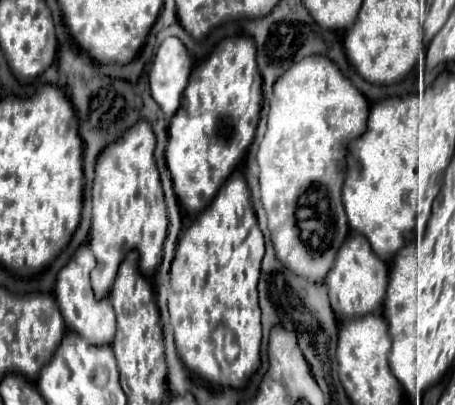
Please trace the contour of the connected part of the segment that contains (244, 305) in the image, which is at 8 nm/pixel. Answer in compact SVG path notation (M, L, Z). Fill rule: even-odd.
M234 171L222 185L222 189L216 193L214 201L202 211L196 215L196 219L192 221L190 227L186 227L186 231L182 233L182 237L178 239L178 249L176 249L176 255L174 255L174 261L172 261L172 267L170 267L170 297L168 297L168 311L170 311L170 325L174 329L174 341L176 341L176 349L178 349L178 355L180 359L184 361L184 365L194 371L198 377L204 377L206 381L210 383L218 383L222 387L242 387L248 377L258 369L260 365L260 339L262 339L262 327L260 327L260 307L258 307L258 291L256 291L256 285L258 285L258 277L260 277L260 261L262 261L262 255L264 255L264 237L262 237L262 231L258 227L258 219L256 219L256 213L252 209L252 203L250 203L250 189L248 189L248 183L244 179L244 175L240 171Z

